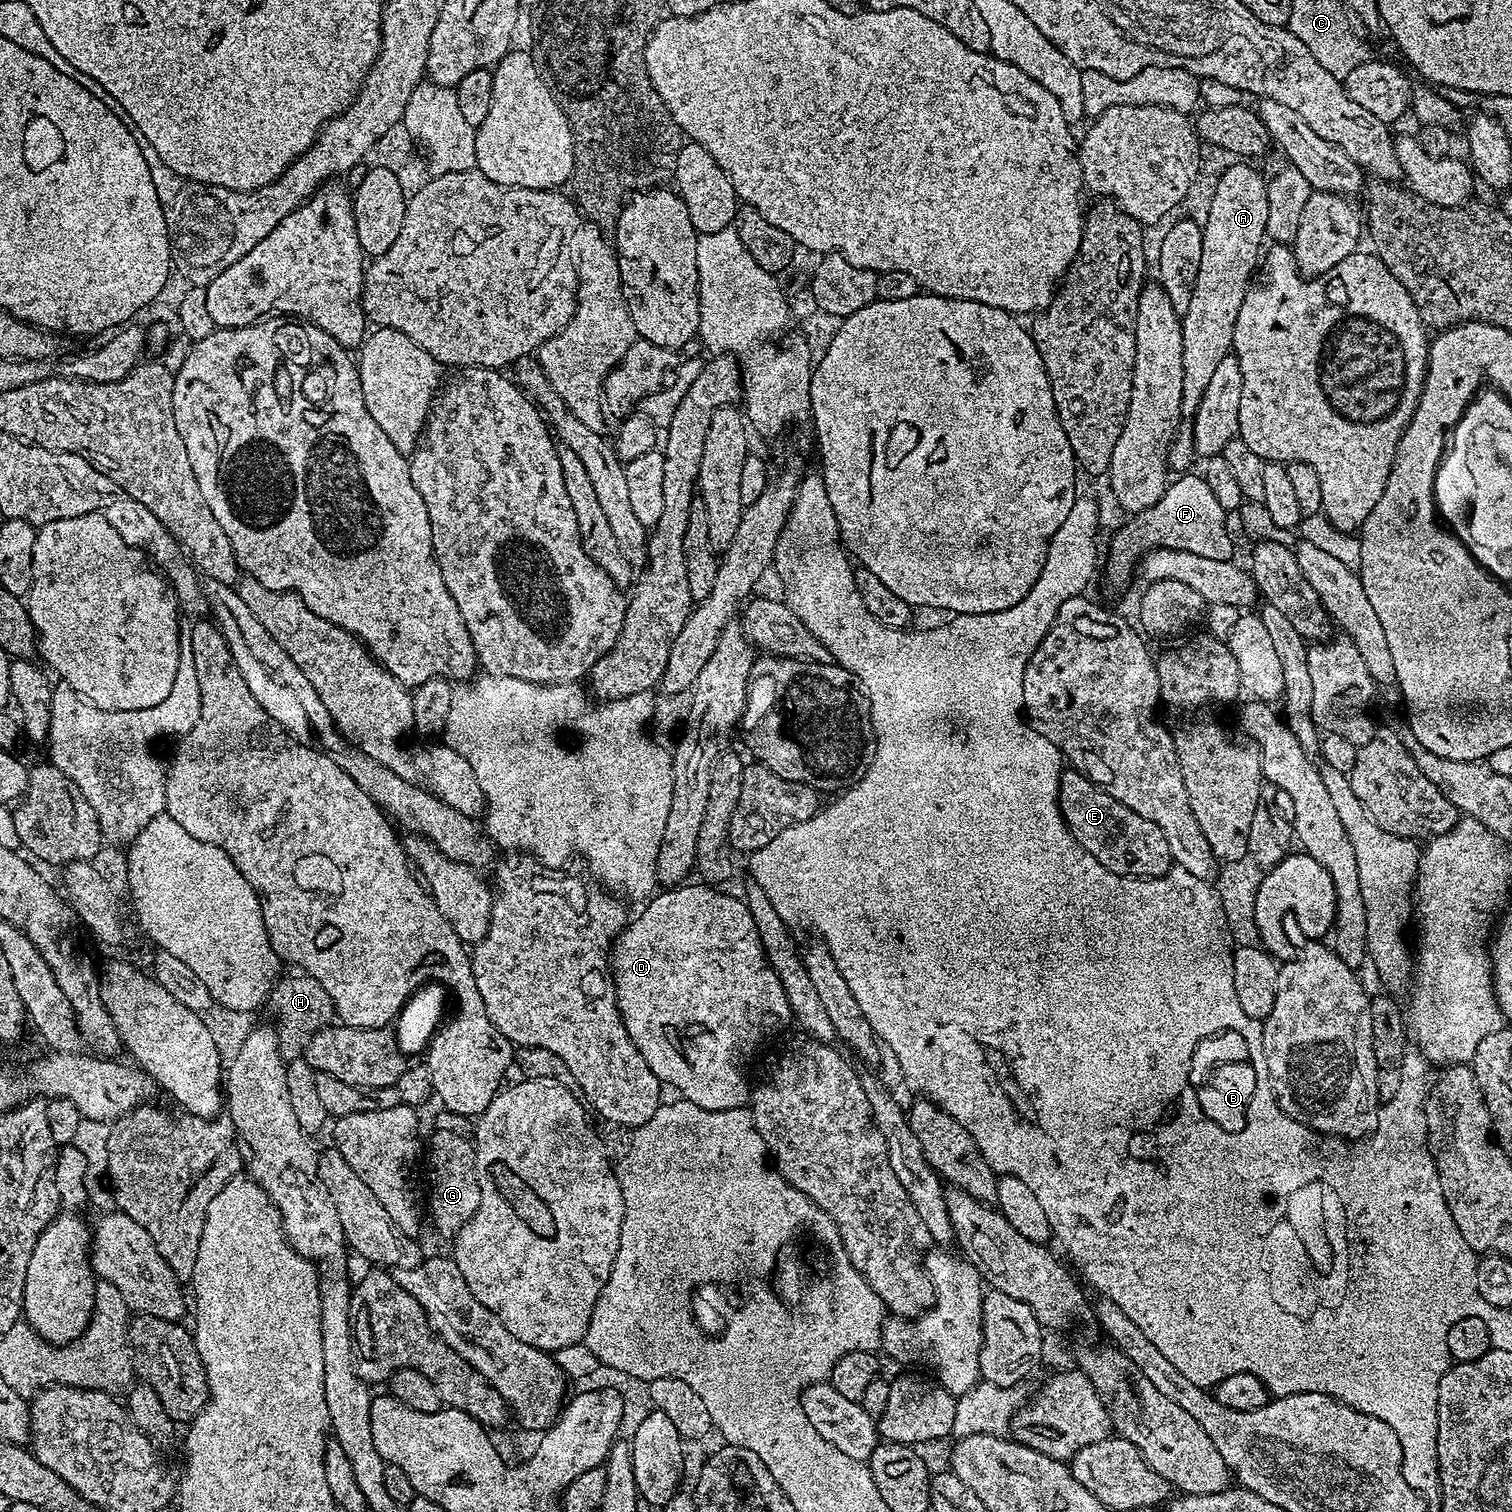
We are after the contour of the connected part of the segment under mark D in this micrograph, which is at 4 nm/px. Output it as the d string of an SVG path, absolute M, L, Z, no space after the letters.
M685 882L679 886L669 887L655 893L643 905L640 913L633 915L624 926L624 931L616 937L610 949L610 967L612 981L616 987L618 1010L622 1014L622 1022L626 1026L626 1034L638 1046L638 1054L654 1070L661 1085L670 1087L683 1099L689 1100L694 1106L702 1106L710 1110L734 1110L743 1108L750 1100L750 1083L744 1077L744 1063L752 1056L752 1051L767 1036L772 1036L784 1023L792 1020L790 1002L786 1002L786 990L782 990L782 982L778 982L778 974L770 966L766 954L762 950L762 942L758 938L758 930L754 926L754 918L750 918L750 910L741 897L731 895L727 891L717 890L704 882Z

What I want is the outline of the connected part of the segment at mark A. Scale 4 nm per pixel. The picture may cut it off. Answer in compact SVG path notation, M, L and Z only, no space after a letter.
M1236 162L1240 164L1232 164L1220 177L1216 180L1216 189L1212 192L1212 197L1208 200L1208 217L1202 220L1202 260L1198 267L1197 282L1194 283L1194 292L1191 295L1191 301L1189 309L1182 314L1182 323L1180 329L1182 330L1182 406L1180 407L1181 424L1176 430L1175 438L1171 442L1171 446L1168 448L1168 464L1169 469L1174 472L1186 472L1192 464L1192 460L1195 461L1196 455L1193 450L1193 428L1192 420L1195 419L1198 406L1201 405L1201 400L1205 396L1207 383L1210 382L1211 377L1215 373L1219 362L1222 362L1222 358L1226 358L1232 352L1232 339L1234 338L1234 330L1236 329L1236 323L1238 322L1238 310L1242 310L1242 302L1246 298L1248 293L1248 286L1254 279L1254 273L1257 271L1258 265L1262 259L1262 247L1260 243L1265 243L1268 231L1266 230L1266 214L1268 213L1268 180L1265 177L1260 177L1260 172L1256 168L1251 168L1251 163L1248 162Z

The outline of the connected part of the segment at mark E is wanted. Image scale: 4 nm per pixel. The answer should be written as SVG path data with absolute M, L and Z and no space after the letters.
M1061 772L1060 812L1076 843L1115 876L1155 878L1168 875L1168 869L1173 867L1170 846L1166 846L1162 830L1158 830L1154 822L1146 822L1146 818L1134 814L1134 810L1122 806L1122 802L1115 800L1103 788L1097 788L1096 783L1083 772Z

